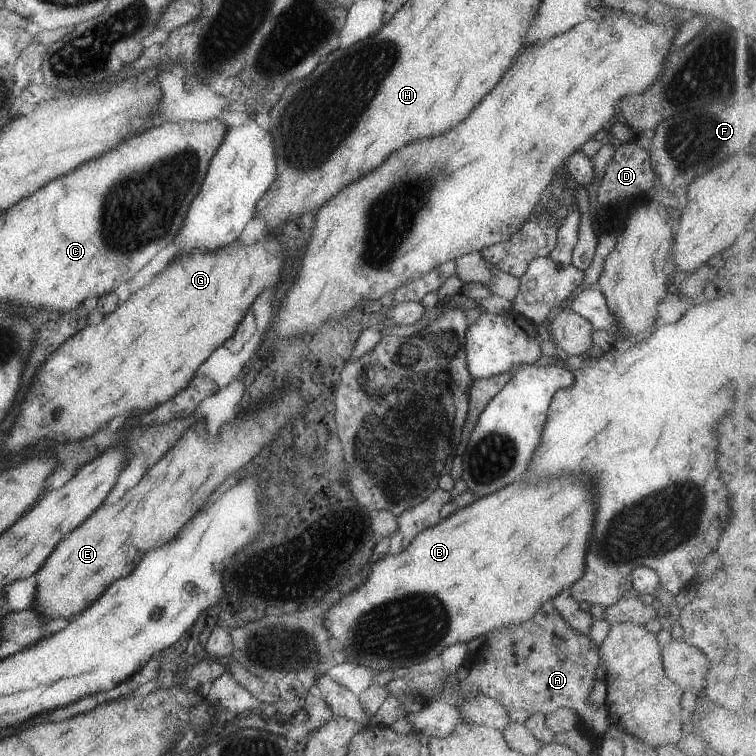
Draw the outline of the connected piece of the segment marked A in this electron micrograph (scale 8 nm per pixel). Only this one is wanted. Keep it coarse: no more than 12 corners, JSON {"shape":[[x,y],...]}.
{"shape":[[550,600],[495,629],[443,703],[587,722],[598,648]]}

